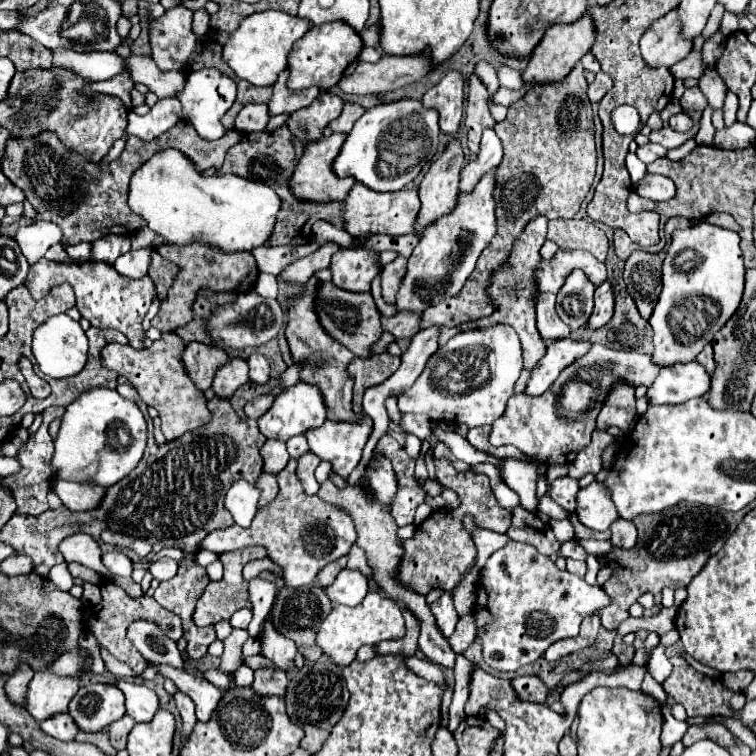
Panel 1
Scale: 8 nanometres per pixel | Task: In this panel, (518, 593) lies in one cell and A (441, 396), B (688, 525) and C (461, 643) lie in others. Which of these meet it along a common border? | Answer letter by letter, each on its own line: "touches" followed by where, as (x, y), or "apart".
A: apart
B: touches (606, 595)
C: touches (474, 625)

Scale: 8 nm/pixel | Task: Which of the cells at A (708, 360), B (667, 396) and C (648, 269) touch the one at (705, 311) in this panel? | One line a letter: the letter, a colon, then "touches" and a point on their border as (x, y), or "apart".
A: touches (702, 348)
B: touches (677, 363)
C: touches (661, 288)

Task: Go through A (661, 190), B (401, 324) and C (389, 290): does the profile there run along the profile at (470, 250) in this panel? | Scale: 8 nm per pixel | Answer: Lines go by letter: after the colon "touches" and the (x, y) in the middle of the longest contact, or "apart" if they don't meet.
A: apart
B: touches (410, 311)
C: touches (401, 281)

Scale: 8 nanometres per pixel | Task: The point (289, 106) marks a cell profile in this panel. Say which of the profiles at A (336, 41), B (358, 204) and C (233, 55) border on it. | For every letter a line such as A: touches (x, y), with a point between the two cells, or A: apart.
A: touches (301, 89)
B: apart
C: touches (277, 77)

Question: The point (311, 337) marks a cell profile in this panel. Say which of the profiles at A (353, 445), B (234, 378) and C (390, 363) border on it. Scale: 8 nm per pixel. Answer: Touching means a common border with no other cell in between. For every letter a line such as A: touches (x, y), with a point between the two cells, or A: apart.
A: touches (343, 420)
B: apart
C: touches (352, 388)

